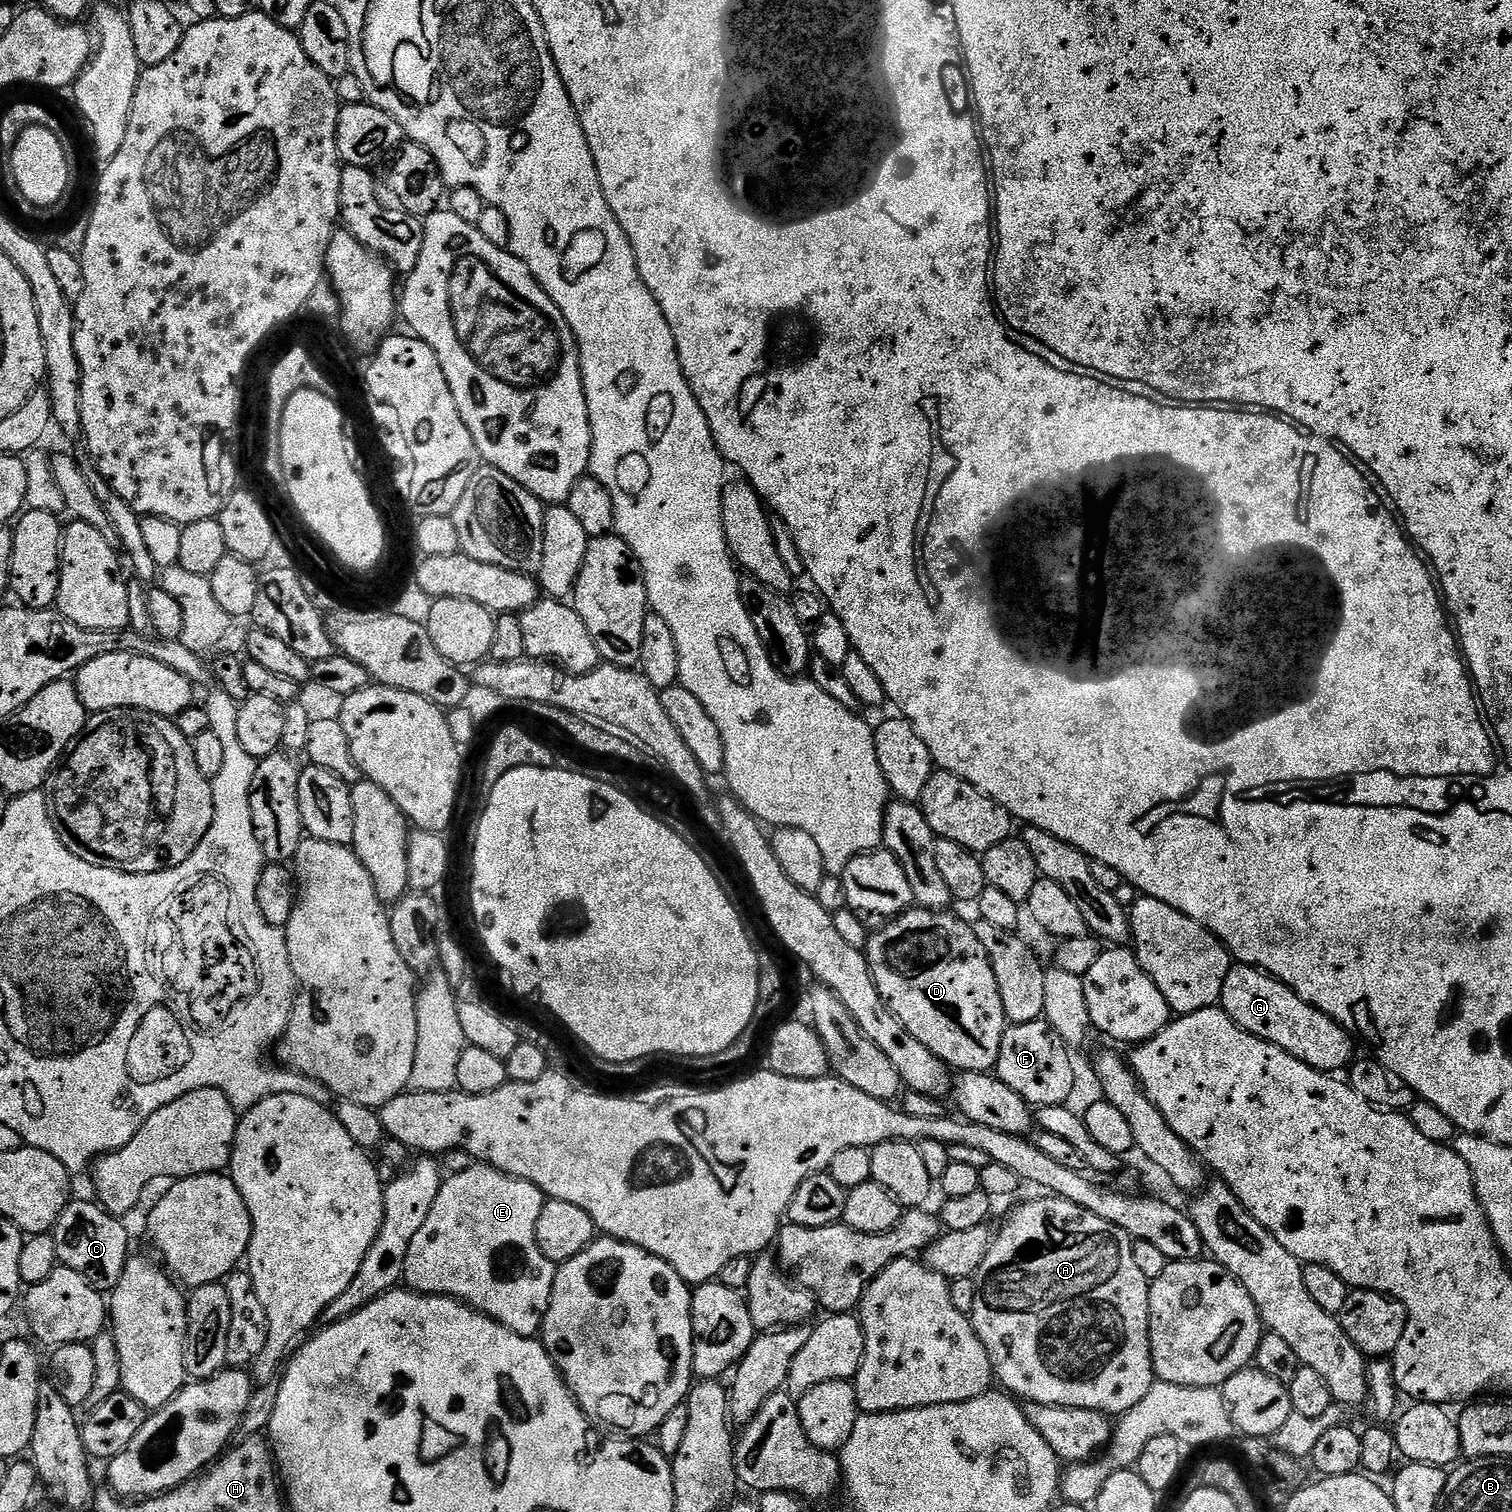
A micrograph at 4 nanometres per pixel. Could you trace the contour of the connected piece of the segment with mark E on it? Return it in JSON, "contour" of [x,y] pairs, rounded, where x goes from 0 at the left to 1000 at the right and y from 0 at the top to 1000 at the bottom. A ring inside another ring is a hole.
{"contour":[[[314,769],[310,774],[297,777],[291,784],[290,792],[287,792],[287,798],[282,803],[282,808],[274,816],[274,821],[271,821],[267,849],[280,857],[299,857],[340,880],[340,882],[356,884],[368,839],[356,827],[356,803],[358,803],[360,793],[360,788],[353,782],[338,778],[323,770]]]}

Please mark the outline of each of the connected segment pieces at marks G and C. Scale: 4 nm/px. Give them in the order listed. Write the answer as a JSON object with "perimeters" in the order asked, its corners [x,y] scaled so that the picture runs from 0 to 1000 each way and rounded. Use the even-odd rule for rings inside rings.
{"perimeters":[[[[821,637],[814,640],[808,652],[807,664],[821,681],[851,694],[856,700],[864,702],[864,705],[871,706],[872,709],[884,710],[886,710],[886,706],[891,707],[895,703],[895,683],[858,660],[858,657],[854,656],[847,648],[833,640]]],[[[48,793],[38,806],[36,813],[38,832],[42,838],[54,843],[65,854],[71,856],[76,852],[78,845],[81,845],[81,840],[86,830],[85,815],[82,813],[81,806],[59,794]]]]}

